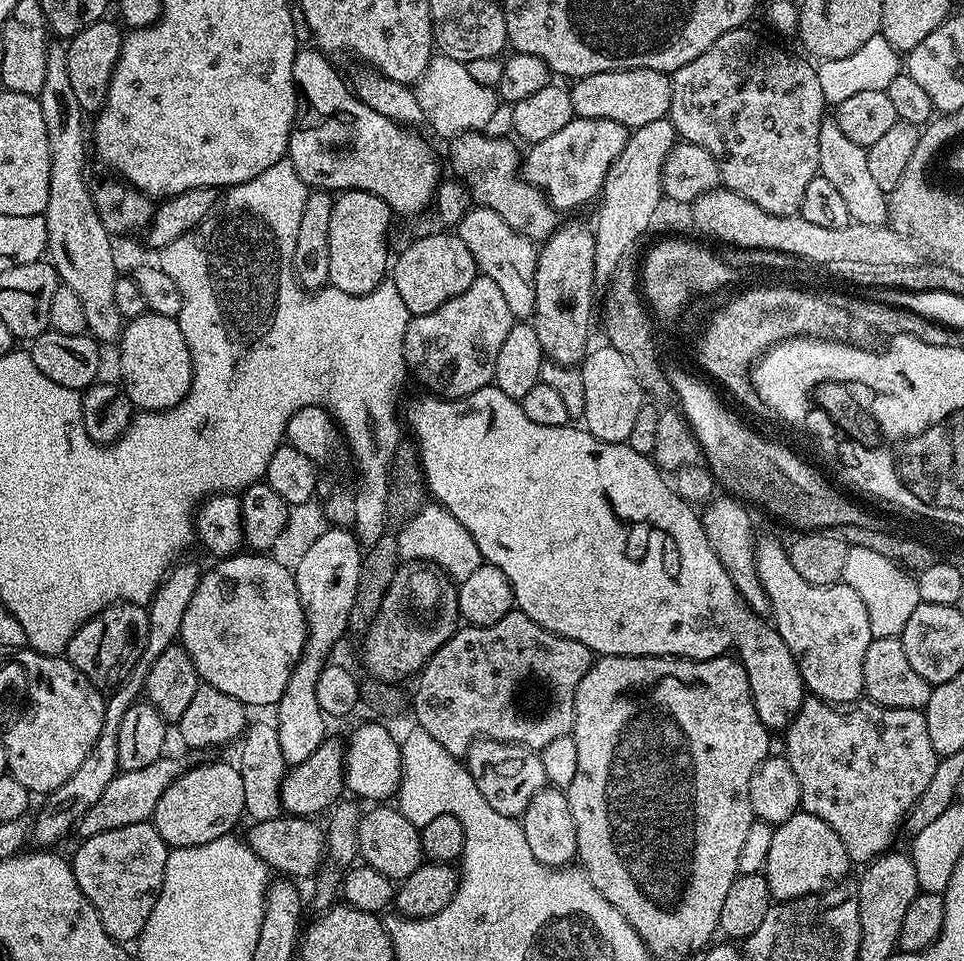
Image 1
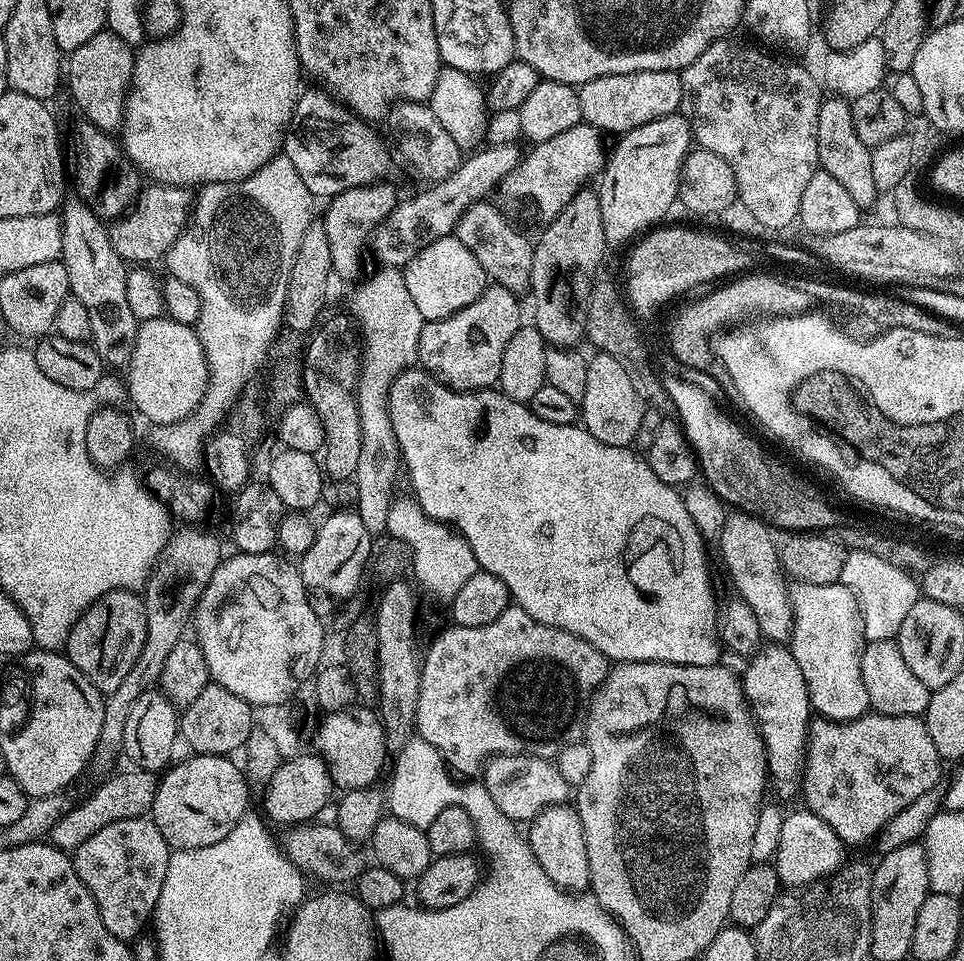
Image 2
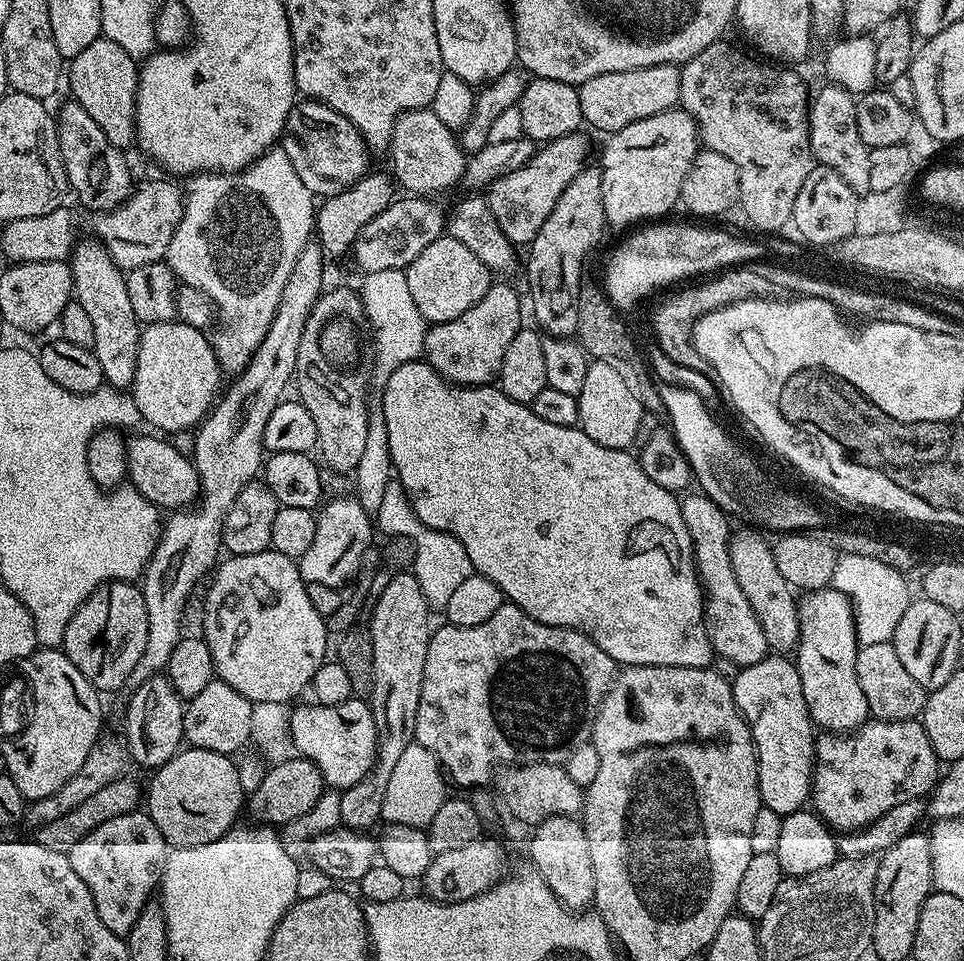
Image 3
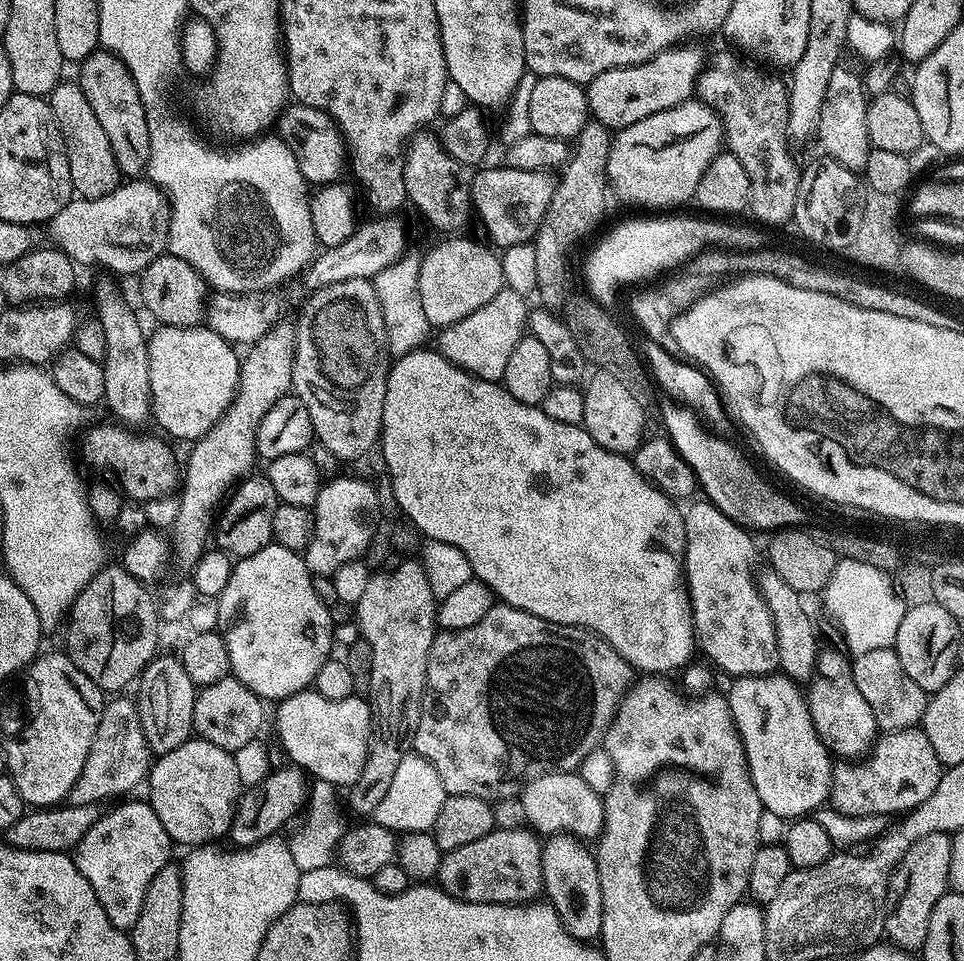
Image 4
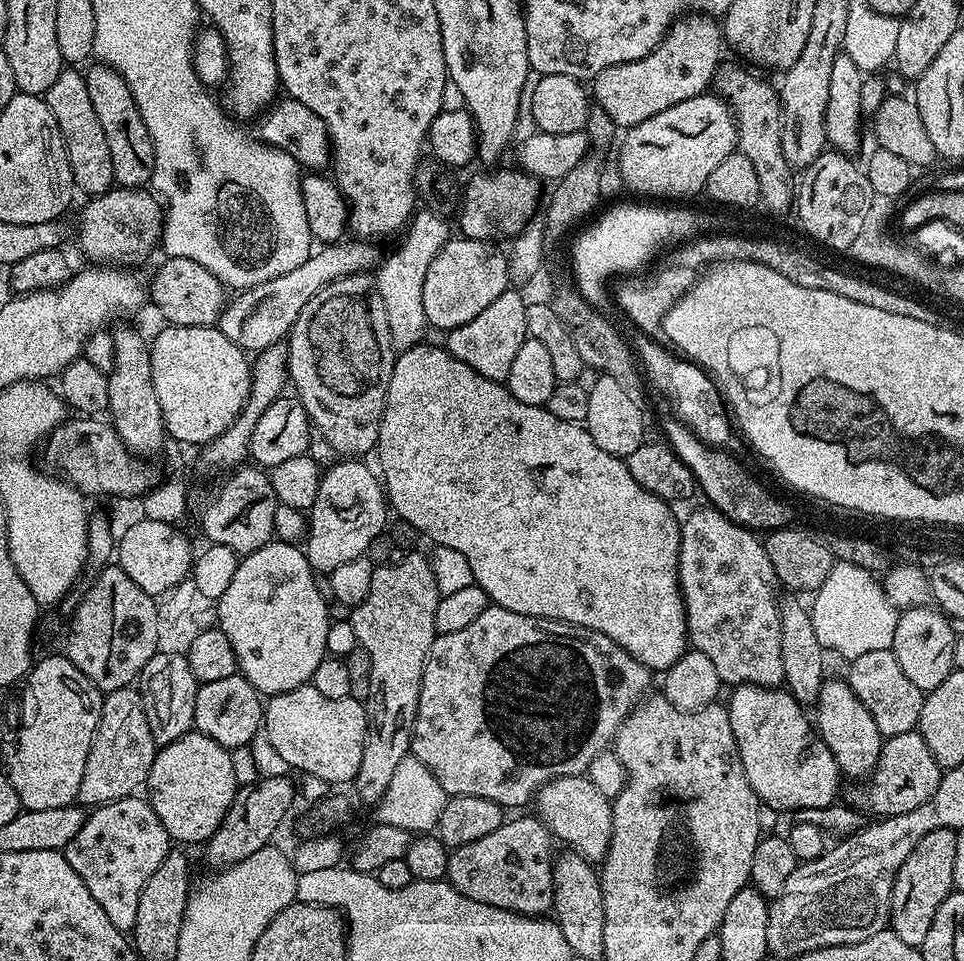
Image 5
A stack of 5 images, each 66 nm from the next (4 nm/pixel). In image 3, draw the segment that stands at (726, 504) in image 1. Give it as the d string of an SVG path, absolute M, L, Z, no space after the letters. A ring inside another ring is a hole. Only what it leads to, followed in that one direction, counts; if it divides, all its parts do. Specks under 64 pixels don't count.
M752 526L742 527L744 528L738 529L737 532L735 529L730 536L734 578L738 578L742 594L746 594L746 600L750 602L750 606L754 606L754 612L758 614L769 649L776 654L795 653L796 646L800 642L800 609L797 593L778 571L772 544L764 541L765 533Z

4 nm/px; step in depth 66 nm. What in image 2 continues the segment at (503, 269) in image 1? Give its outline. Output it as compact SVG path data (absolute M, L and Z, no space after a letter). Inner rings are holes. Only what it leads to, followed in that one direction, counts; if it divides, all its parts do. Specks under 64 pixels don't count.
M481 202L470 206L466 214L456 223L456 237L478 258L482 270L488 275L492 284L500 284L506 290L517 294L527 293L532 287L530 270L532 269L533 241L527 240L492 202Z

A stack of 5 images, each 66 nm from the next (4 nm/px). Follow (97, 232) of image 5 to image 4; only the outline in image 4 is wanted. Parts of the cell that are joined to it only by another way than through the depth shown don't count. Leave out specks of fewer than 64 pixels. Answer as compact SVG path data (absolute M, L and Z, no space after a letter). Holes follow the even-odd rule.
M132 178L121 182L110 194L102 198L69 200L54 218L49 220L46 231L53 245L59 248L77 265L92 264L100 260L104 268L120 276L132 276L143 272L154 258L168 252L168 235L172 205L163 188L147 178Z

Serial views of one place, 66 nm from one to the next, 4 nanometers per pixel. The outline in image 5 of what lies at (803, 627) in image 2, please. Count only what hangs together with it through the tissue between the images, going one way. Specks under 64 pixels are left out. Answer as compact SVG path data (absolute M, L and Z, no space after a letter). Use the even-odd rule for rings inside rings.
M825 679L814 705L814 728L820 740L834 755L836 764L845 777L872 775L880 757L882 737L878 726L874 726L874 718L870 718L870 710L858 702L854 690L843 679Z

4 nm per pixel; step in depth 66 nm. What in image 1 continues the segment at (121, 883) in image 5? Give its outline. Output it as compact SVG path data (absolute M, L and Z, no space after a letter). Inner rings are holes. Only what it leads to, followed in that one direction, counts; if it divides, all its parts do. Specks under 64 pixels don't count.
M151 822L118 826L118 830L99 832L79 842L81 844L77 846L76 853L70 856L72 873L82 894L86 894L94 910L98 910L98 918L106 934L110 934L110 938L117 942L139 941L146 926L146 918L150 918L150 910L154 910L154 902L162 890L166 858L170 851L168 843L162 838L162 834L158 834L155 824Z

